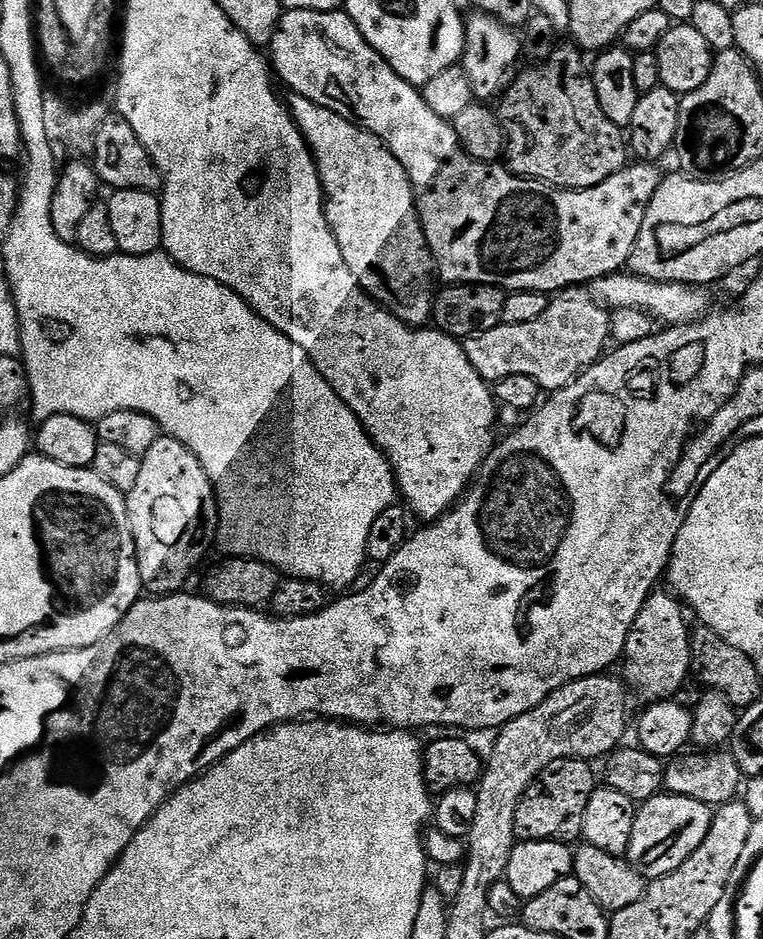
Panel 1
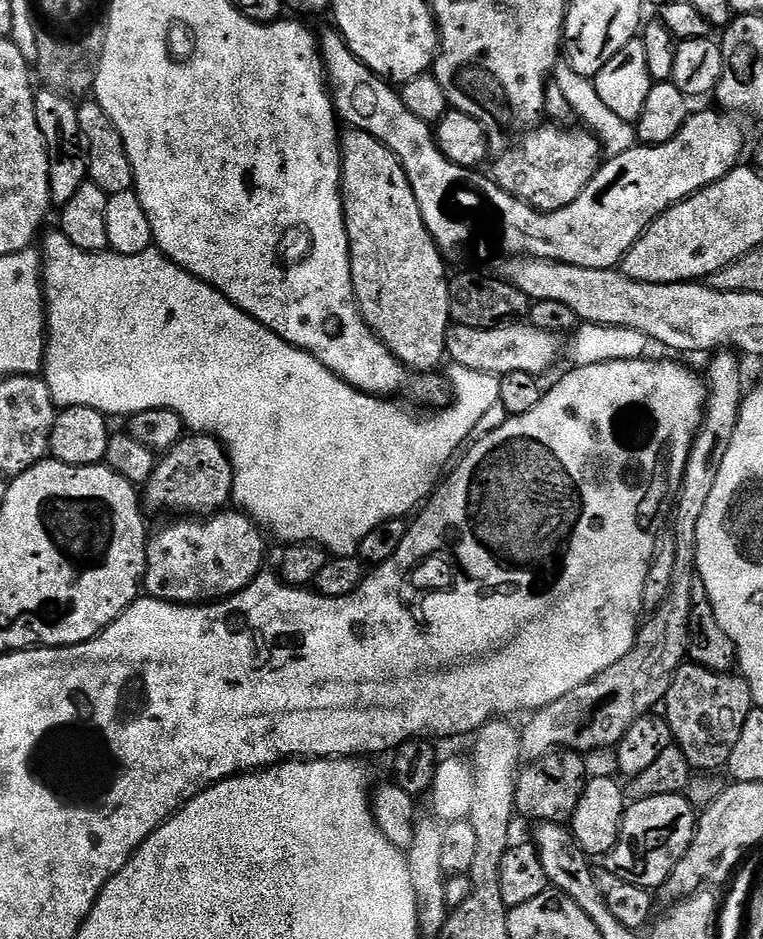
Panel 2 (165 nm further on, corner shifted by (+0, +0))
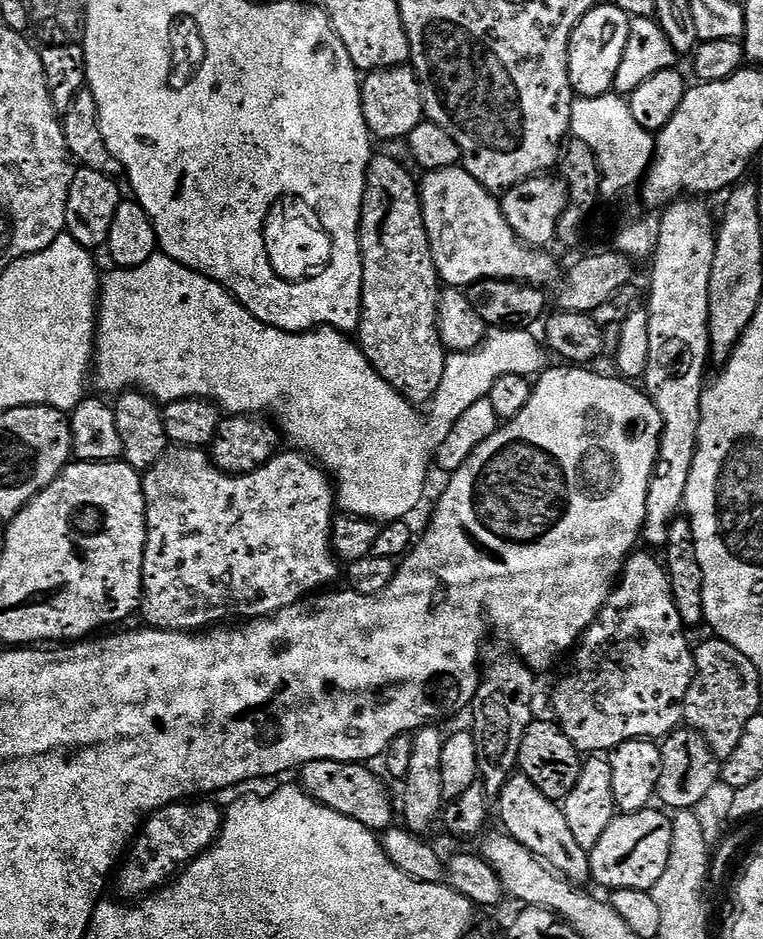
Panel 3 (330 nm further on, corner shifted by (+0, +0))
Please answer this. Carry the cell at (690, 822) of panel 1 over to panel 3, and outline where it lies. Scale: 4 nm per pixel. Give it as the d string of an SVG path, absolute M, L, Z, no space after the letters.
M654 808L617 814L610 826L606 826L602 838L598 838L598 846L591 848L592 880L605 890L625 888L647 892L662 878L662 870L666 870L670 858L672 821L667 811L655 812Z

